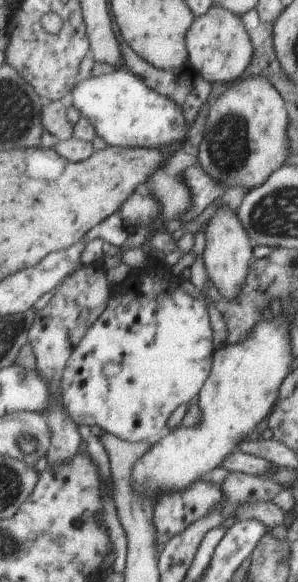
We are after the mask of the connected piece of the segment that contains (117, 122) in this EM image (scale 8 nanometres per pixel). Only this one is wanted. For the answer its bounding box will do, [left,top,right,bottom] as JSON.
[72,70,189,156]

